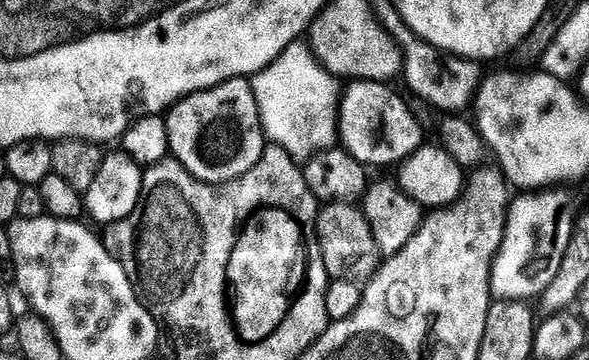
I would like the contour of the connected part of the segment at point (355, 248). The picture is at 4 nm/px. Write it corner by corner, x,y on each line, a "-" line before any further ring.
330,201
319,210
316,221
318,244
324,257
326,272
331,280
353,279
355,281
369,280
370,276
382,266
384,256
372,237
372,231
362,212
361,206
350,201

